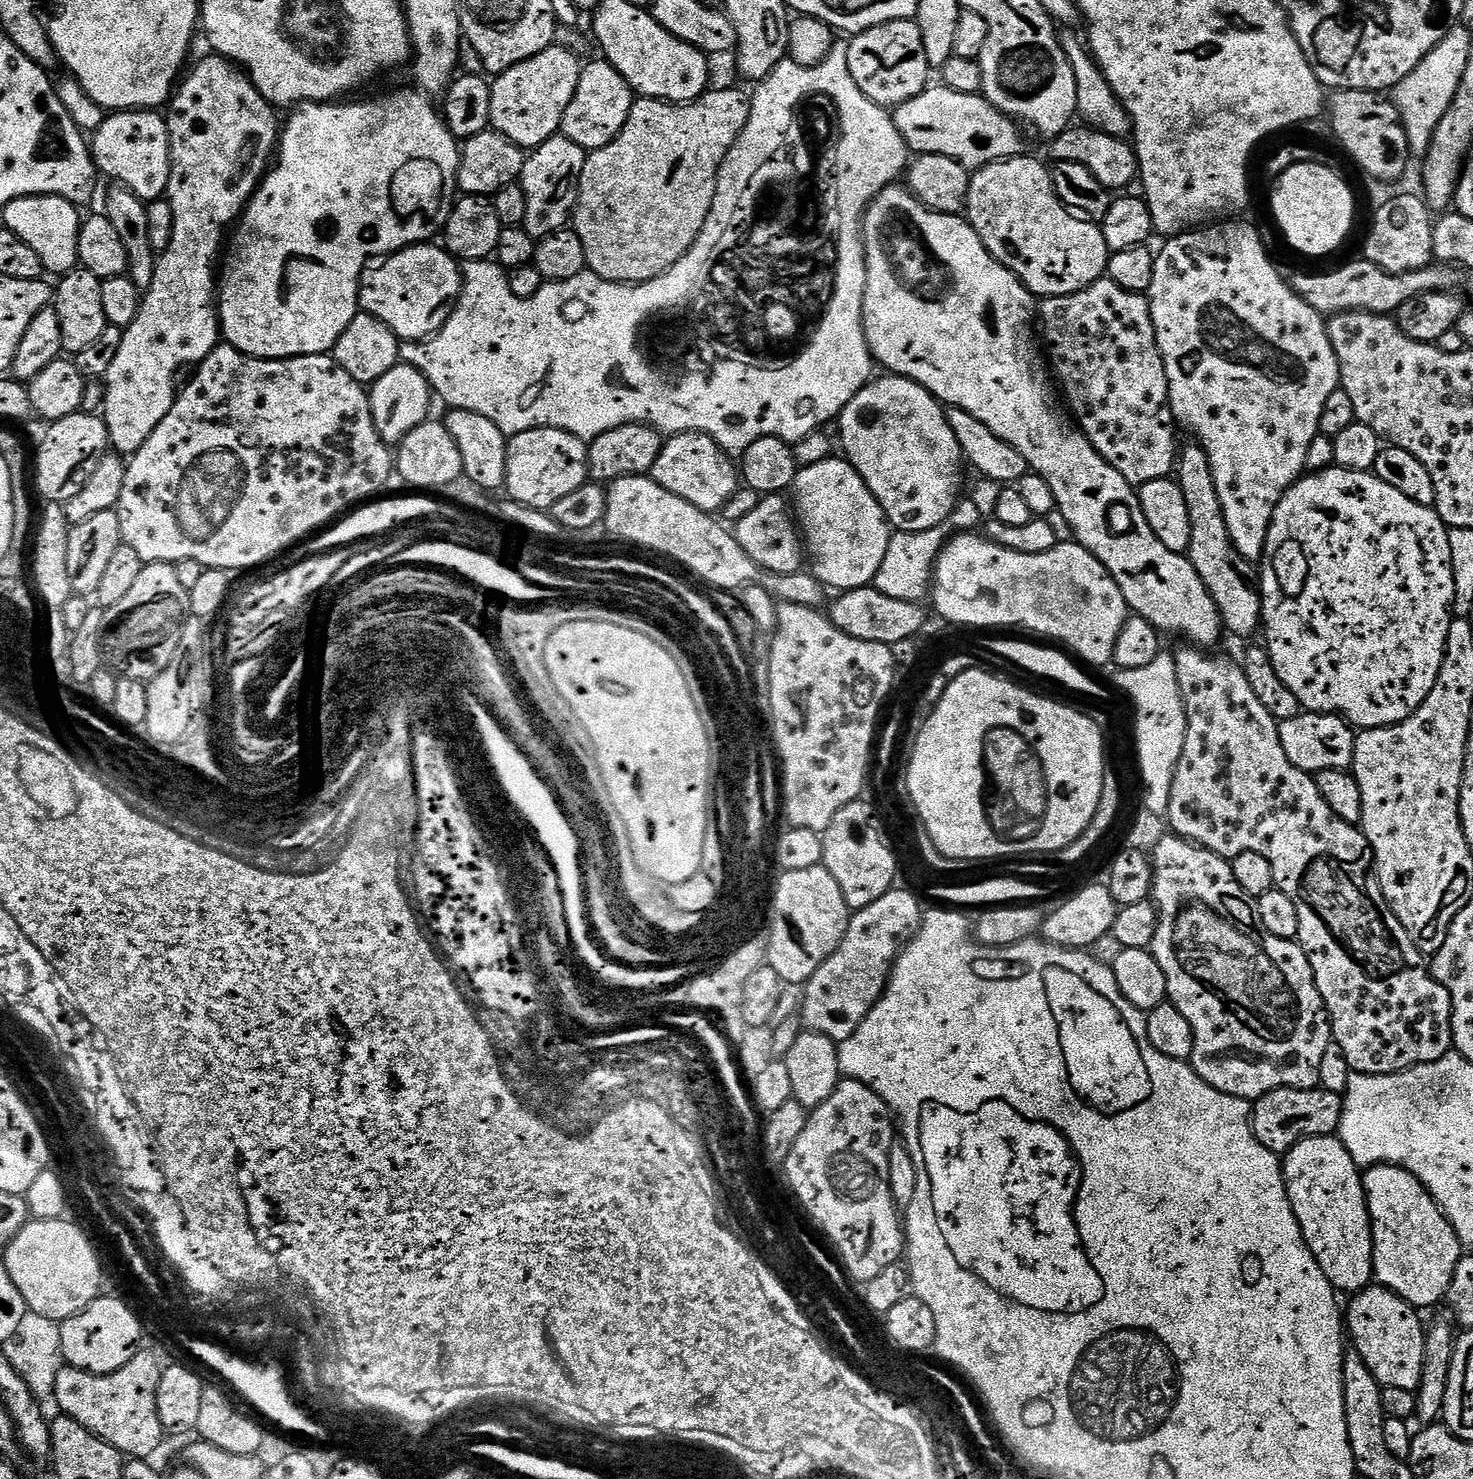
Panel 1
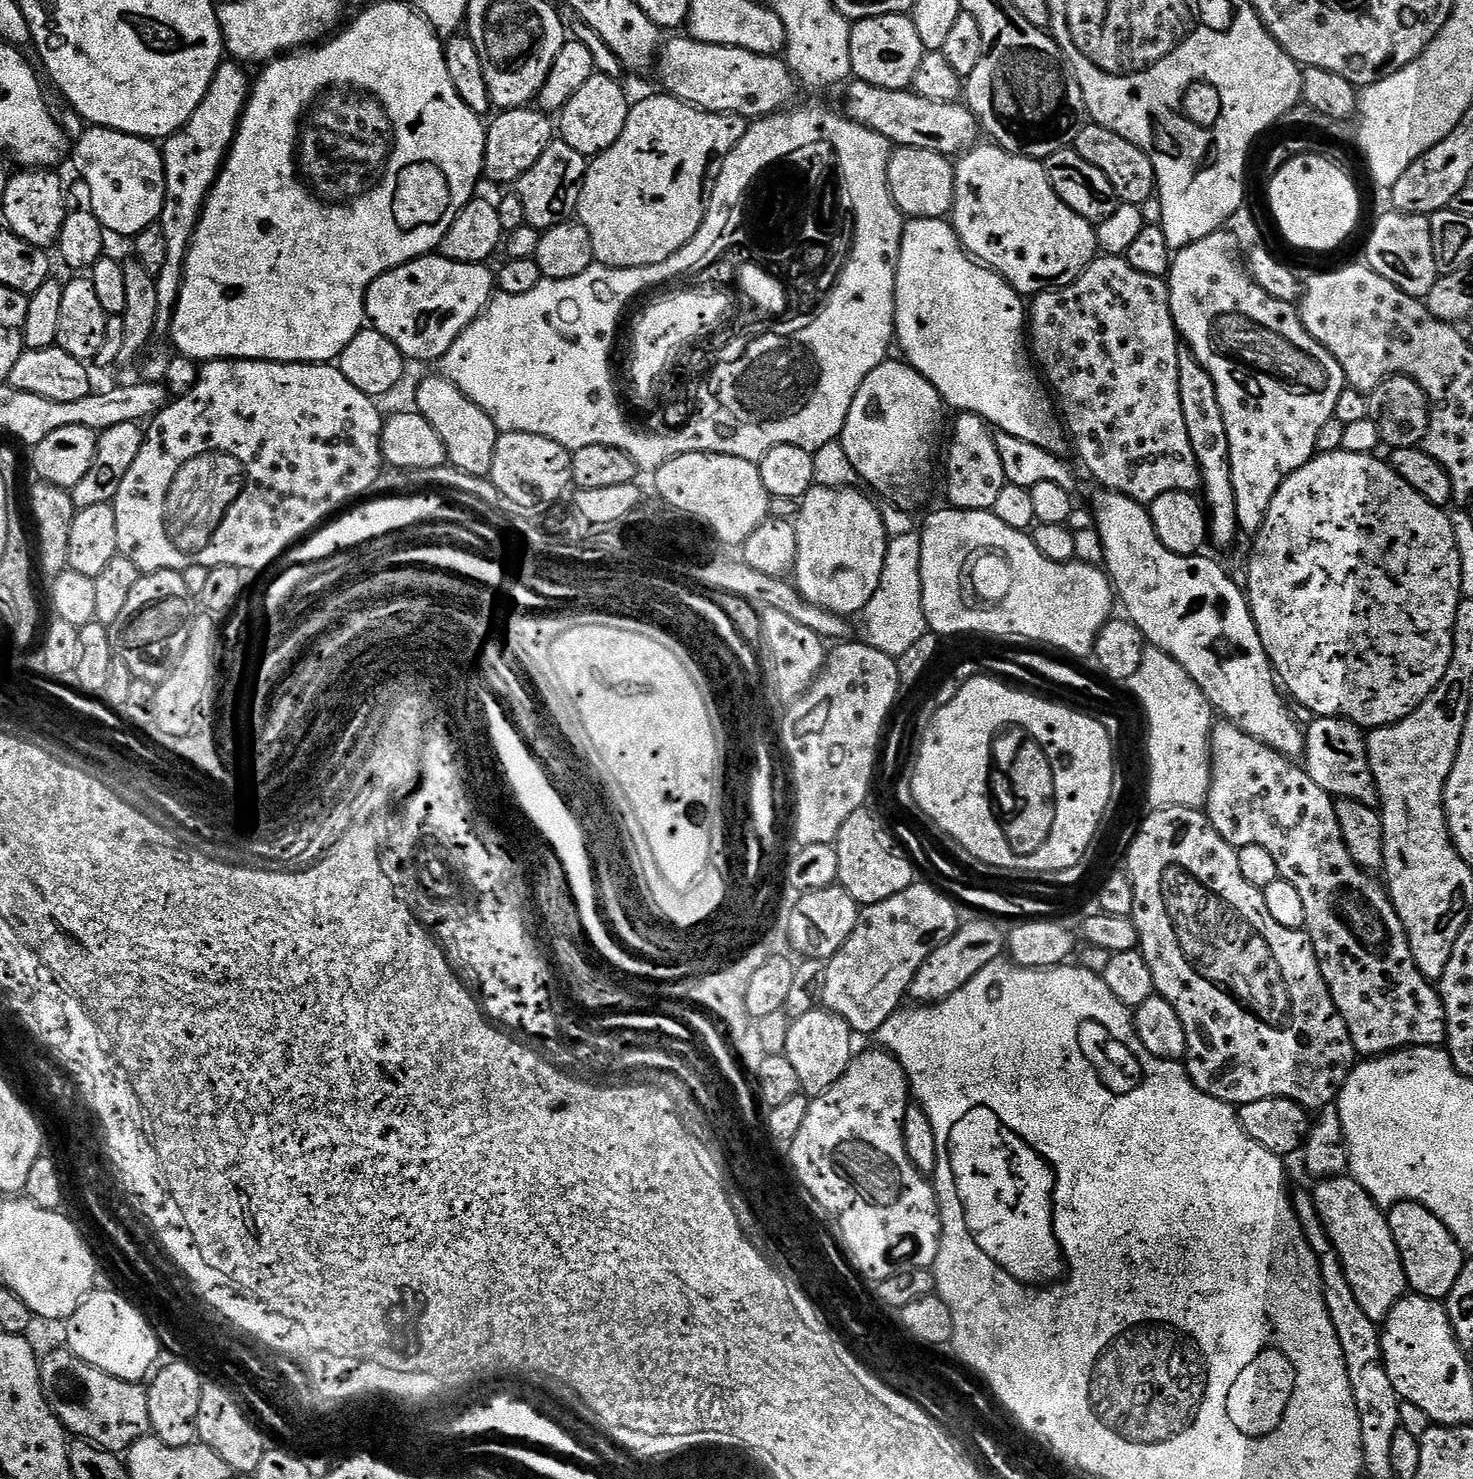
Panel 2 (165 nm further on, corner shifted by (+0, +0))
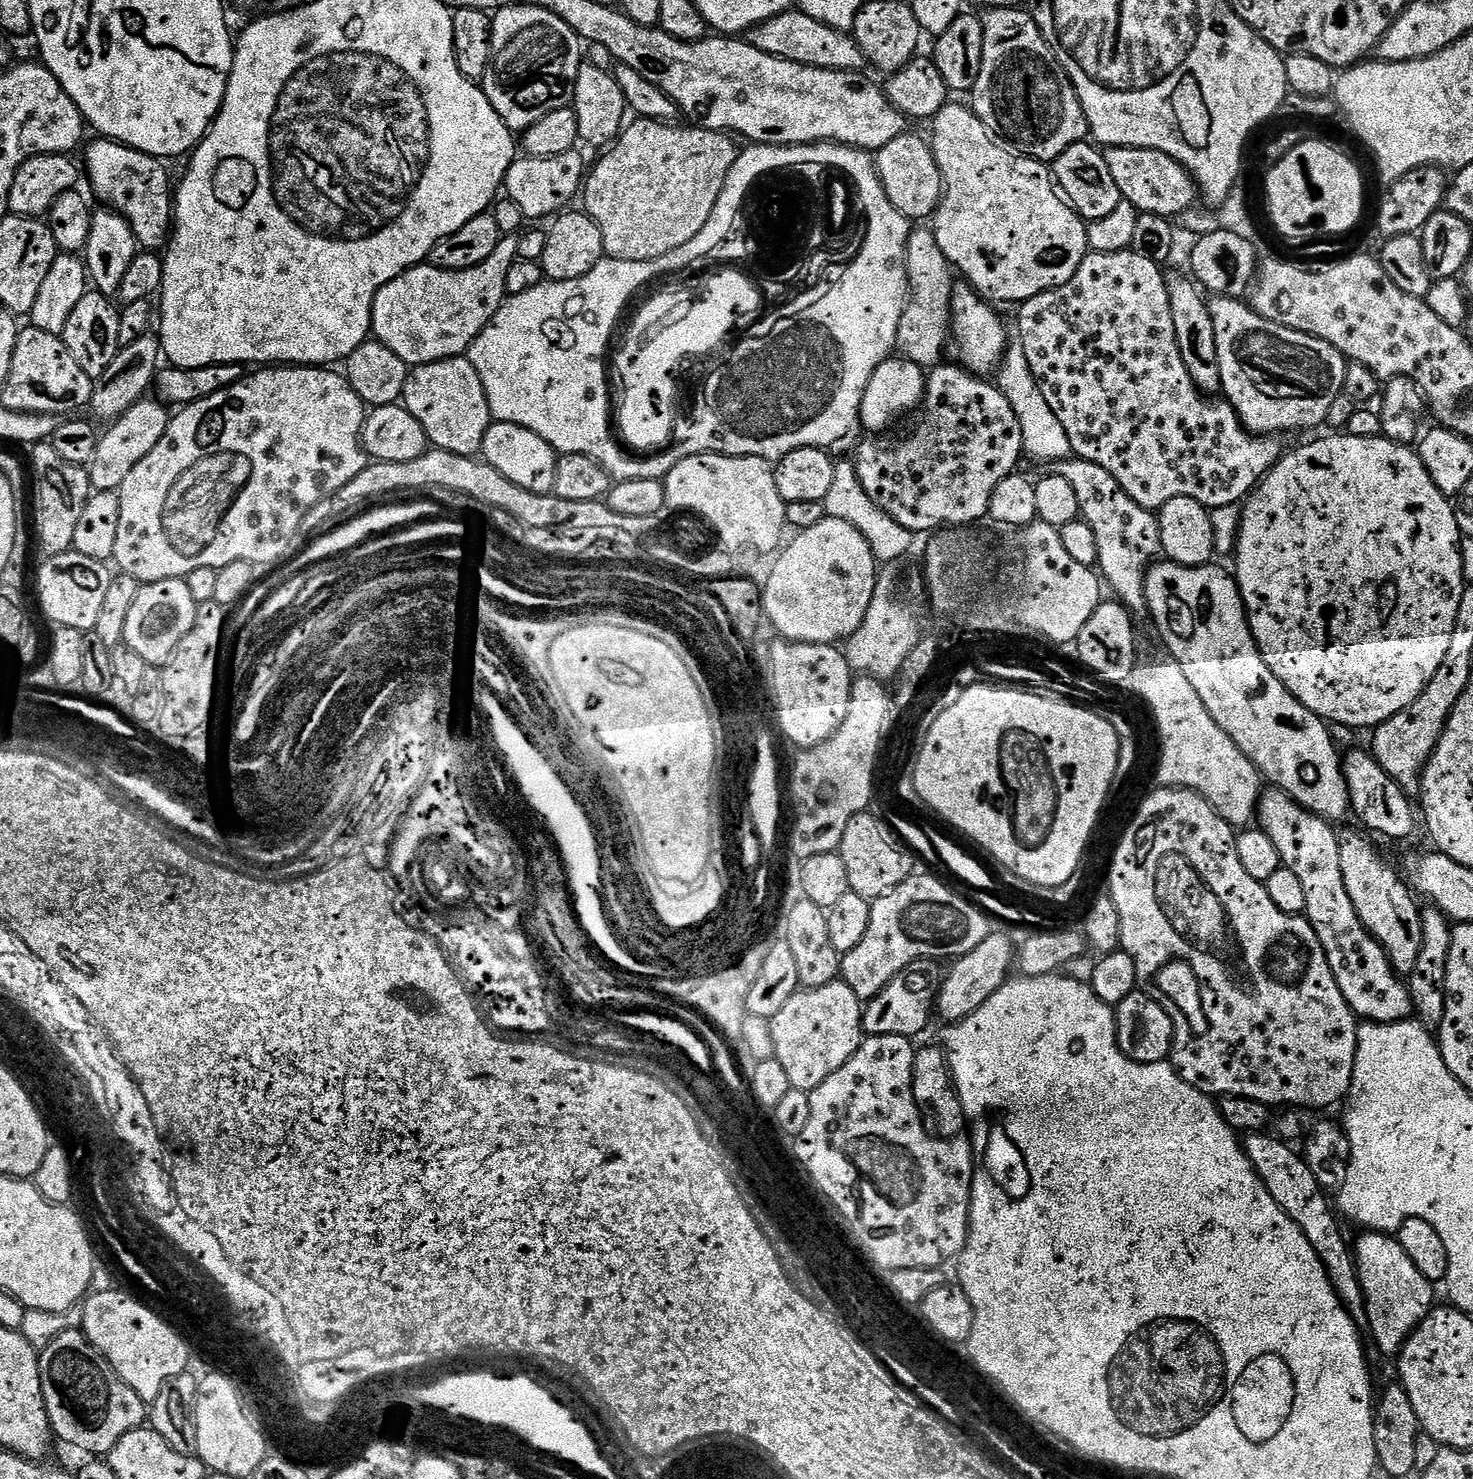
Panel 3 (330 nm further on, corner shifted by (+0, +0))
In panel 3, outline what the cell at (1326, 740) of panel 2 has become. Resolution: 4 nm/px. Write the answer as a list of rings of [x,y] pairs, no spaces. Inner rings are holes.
[[[1349,751],[1342,760],[1351,811],[1354,816],[1356,812],[1357,818],[1365,824],[1363,827],[1369,833],[1377,837],[1385,836],[1388,840],[1406,839],[1415,830],[1416,824],[1418,828],[1418,812],[1414,807],[1413,797],[1404,792],[1402,786],[1398,786],[1398,782],[1394,782],[1394,778],[1386,774],[1386,770],[1382,770],[1371,751],[1356,751]]]

